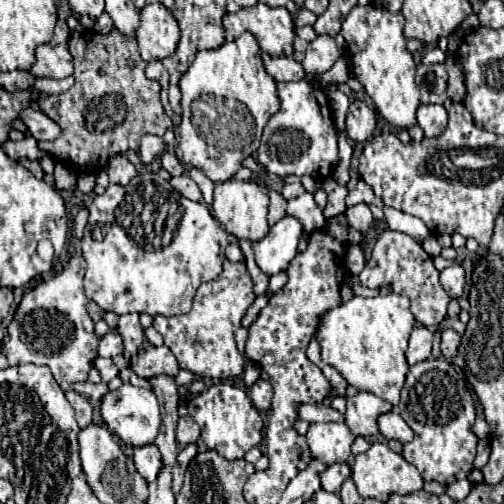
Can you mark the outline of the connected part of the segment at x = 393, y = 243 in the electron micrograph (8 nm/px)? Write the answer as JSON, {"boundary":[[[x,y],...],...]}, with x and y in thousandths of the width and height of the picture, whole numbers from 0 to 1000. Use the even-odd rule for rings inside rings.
{"boundary":[[[764,454],[748,466],[736,514],[716,538],[716,562],[732,573],[776,569],[780,581],[800,581],[815,593],[815,617],[823,633],[843,649],[867,649],[887,629],[891,585],[871,562],[871,538],[859,530],[859,514],[839,498],[835,482],[819,478],[812,466]]]}

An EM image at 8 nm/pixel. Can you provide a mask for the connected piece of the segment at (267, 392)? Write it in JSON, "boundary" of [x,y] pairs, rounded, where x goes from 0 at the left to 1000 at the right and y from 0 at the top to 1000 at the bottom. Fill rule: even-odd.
{"boundary":[[[514,752],[506,756],[506,764],[494,772],[494,788],[502,796],[502,804],[514,812],[514,815],[534,815],[538,808],[538,788],[542,788],[542,772],[530,756]]]}

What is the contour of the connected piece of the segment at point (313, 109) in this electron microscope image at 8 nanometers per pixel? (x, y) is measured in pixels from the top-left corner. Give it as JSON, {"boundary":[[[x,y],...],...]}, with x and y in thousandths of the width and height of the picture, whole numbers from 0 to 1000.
{"boundary":[[[609,157],[585,165],[550,165],[558,216],[534,236],[522,256],[510,319],[542,347],[569,355],[573,347],[613,347],[641,359],[669,331],[669,256],[657,232],[653,196]]]}

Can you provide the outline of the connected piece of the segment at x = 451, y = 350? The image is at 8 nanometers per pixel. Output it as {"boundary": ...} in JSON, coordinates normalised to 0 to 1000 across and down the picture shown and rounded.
{"boundary":[[[899,653],[875,657],[875,704],[879,704],[883,712],[903,708],[911,681],[915,681],[915,669],[911,669]]]}

